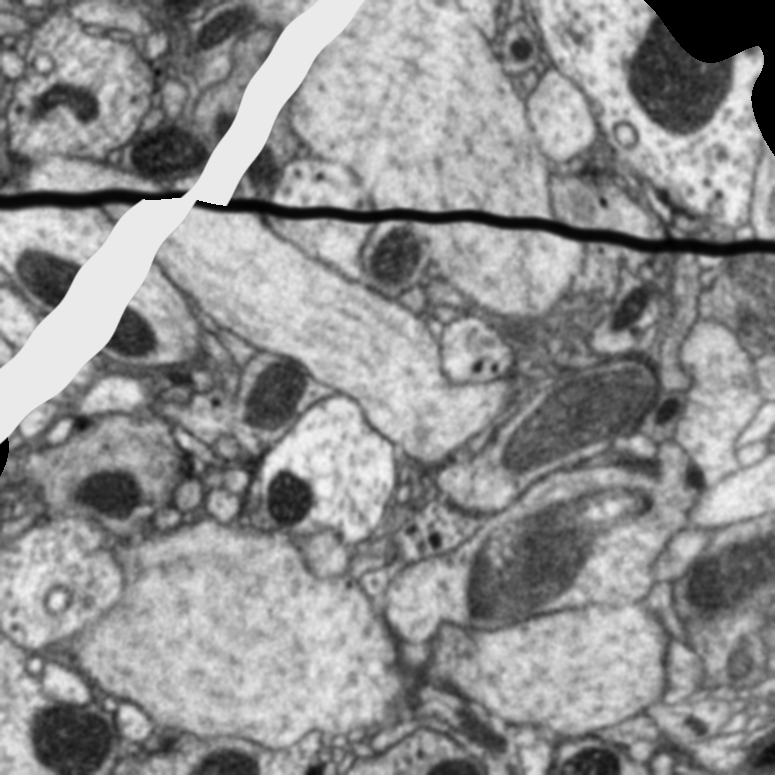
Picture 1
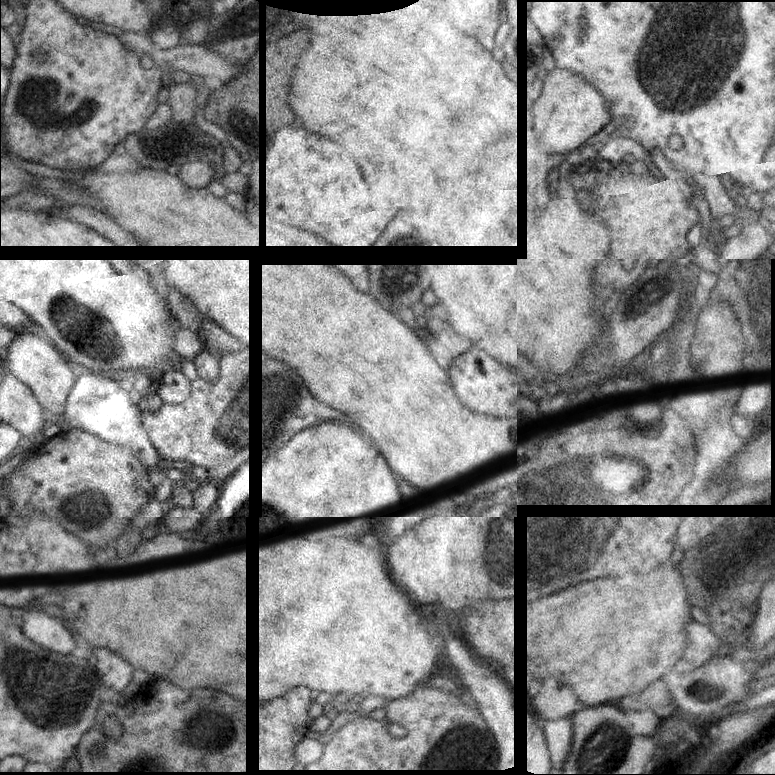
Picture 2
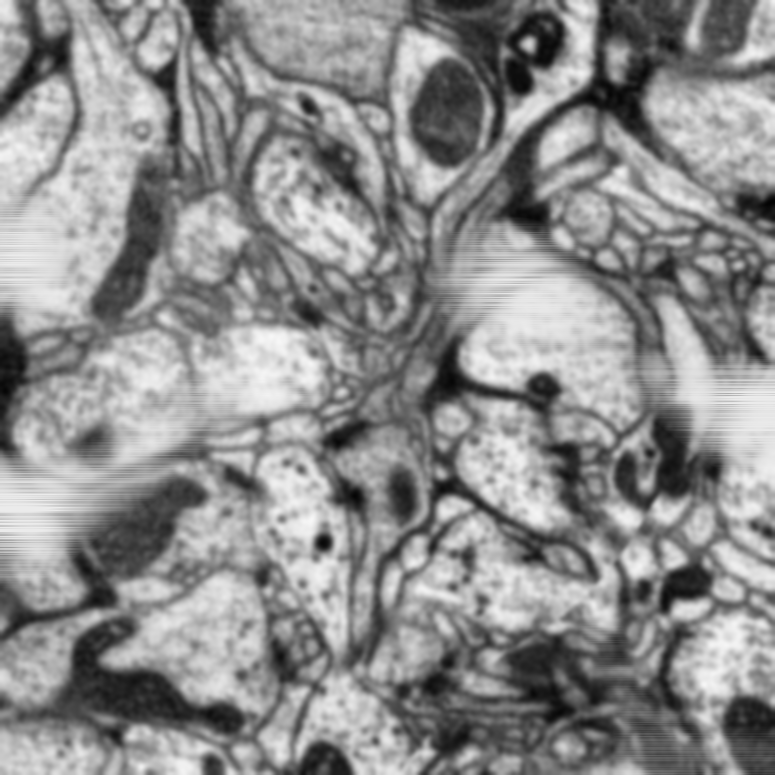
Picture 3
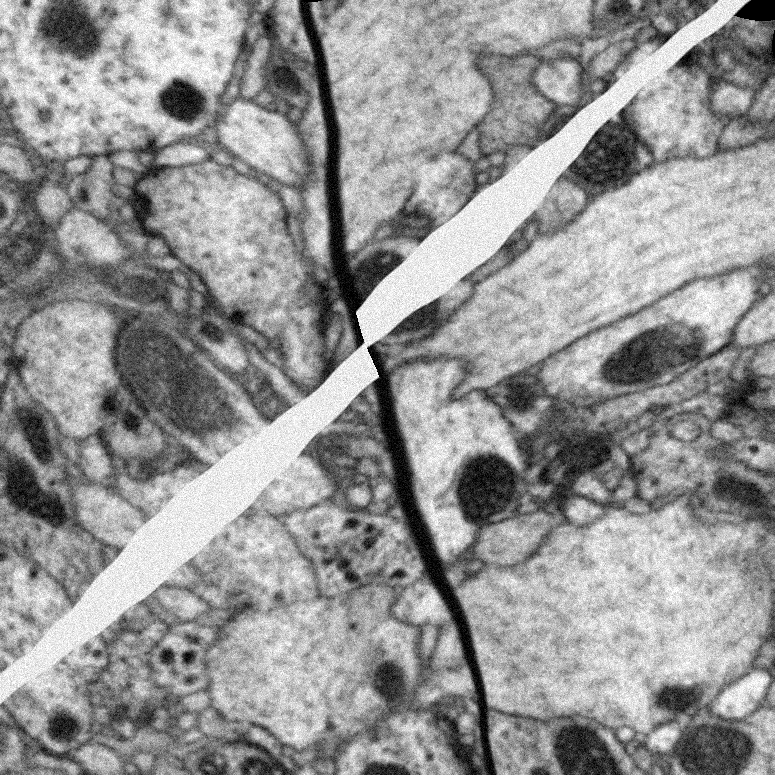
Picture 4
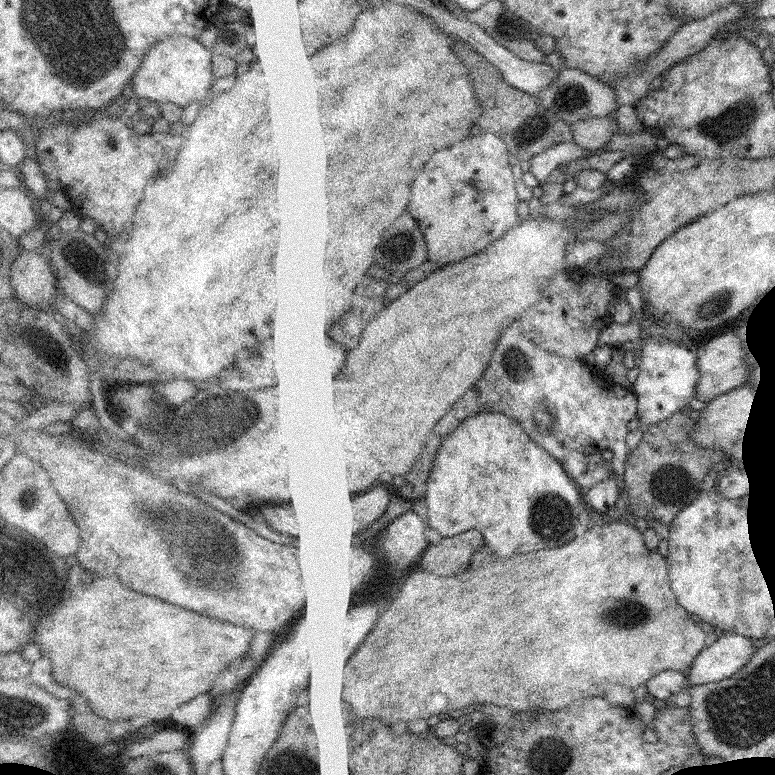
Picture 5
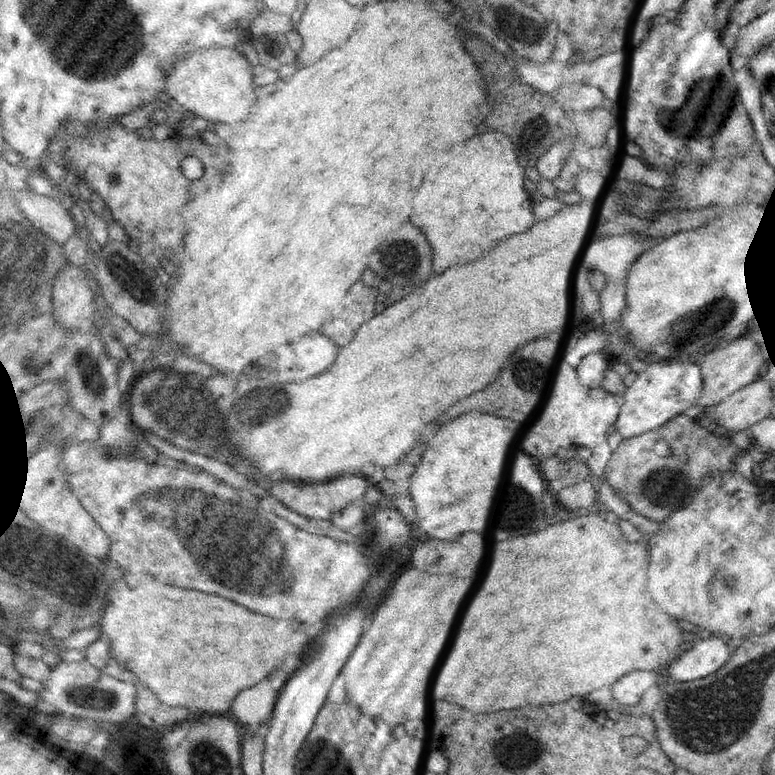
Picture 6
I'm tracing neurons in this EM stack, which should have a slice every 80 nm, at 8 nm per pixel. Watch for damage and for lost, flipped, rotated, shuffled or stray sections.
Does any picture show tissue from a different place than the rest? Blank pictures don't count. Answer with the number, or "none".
3

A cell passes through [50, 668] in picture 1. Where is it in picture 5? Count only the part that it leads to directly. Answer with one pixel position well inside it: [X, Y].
[721, 657]

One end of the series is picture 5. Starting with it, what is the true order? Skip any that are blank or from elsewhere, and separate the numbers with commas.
5, 6, 2, 1, 4

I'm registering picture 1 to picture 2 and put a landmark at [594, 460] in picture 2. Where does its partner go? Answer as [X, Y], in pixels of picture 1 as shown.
[588, 493]

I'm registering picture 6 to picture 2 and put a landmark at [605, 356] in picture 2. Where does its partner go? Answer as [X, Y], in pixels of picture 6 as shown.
[182, 345]

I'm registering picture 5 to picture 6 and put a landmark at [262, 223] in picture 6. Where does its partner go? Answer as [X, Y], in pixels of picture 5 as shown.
[224, 222]

